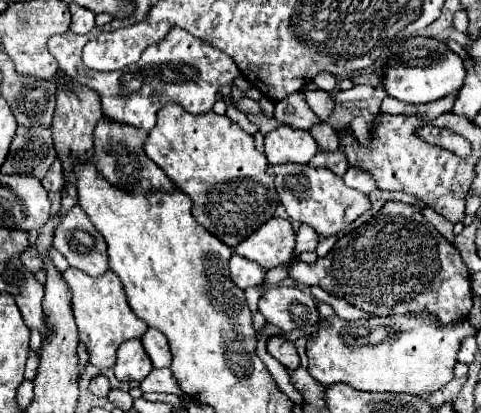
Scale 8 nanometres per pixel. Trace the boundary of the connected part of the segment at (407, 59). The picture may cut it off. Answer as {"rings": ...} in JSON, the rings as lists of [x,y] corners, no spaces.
{"rings":[[[413,37],[399,45],[397,51],[385,53],[383,63],[383,89],[389,97],[403,103],[431,103],[453,91],[459,91],[465,81],[465,65],[443,41],[431,37]]]}

